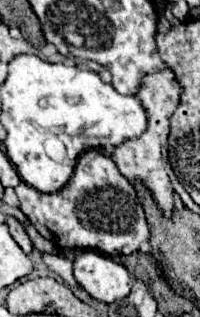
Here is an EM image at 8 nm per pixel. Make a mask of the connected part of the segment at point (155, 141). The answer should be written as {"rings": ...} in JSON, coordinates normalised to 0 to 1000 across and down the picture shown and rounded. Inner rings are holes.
{"rings":[[[830,215],[830,221],[790,221],[770,233],[730,233],[710,246],[710,278],[680,297],[680,309],[700,315],[700,328],[720,334],[730,360],[740,360],[740,397],[720,410],[720,423],[700,435],[660,435],[660,442],[620,442],[600,461],[570,467],[560,505],[580,511],[590,536],[660,574],[660,568],[710,568],[730,574],[730,587],[760,599],[760,618],[780,625],[790,650],[820,662],[830,681],[860,681],[860,656],[870,656],[870,599],[860,599],[860,574],[820,536],[810,517],[810,454],[830,454],[840,435],[840,379],[860,366],[860,353],[880,347],[890,322],[900,322],[900,265],[880,252],[880,233]]]}

